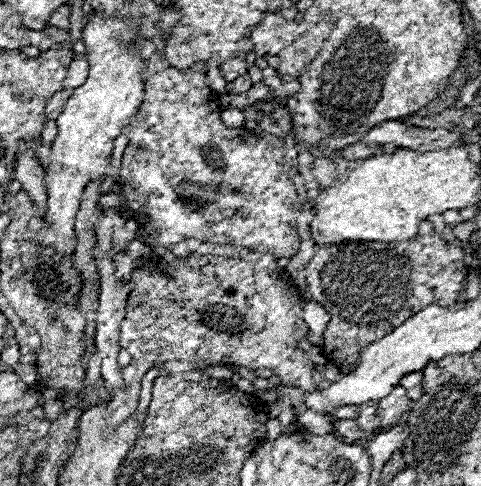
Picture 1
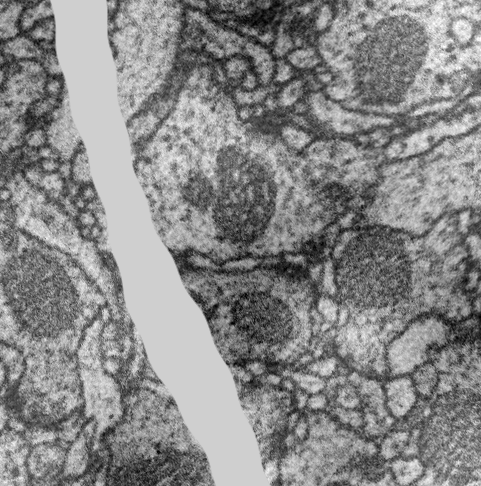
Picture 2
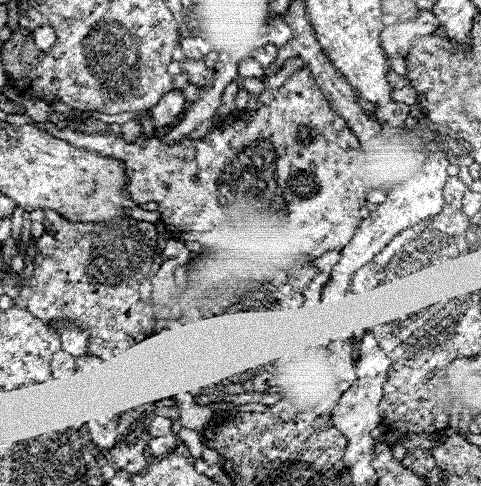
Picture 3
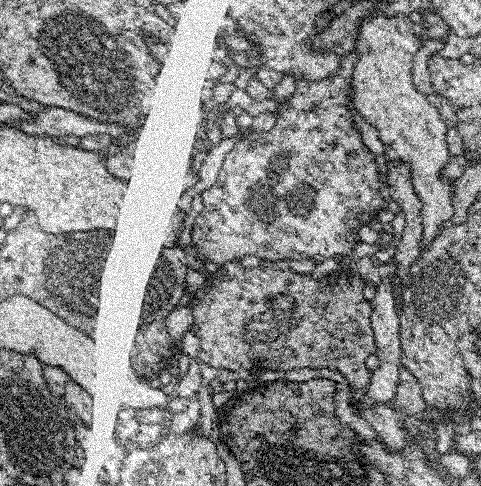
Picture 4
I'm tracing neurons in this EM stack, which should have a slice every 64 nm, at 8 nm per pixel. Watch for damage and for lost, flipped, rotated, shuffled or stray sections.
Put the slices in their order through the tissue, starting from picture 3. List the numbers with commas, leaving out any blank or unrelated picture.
3, 2, 4, 1

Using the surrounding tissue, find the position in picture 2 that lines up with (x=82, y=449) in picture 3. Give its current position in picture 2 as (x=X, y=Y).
(x=422, y=417)

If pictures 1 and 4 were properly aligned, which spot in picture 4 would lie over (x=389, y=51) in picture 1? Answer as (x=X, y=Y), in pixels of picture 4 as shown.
(x=46, y=35)

